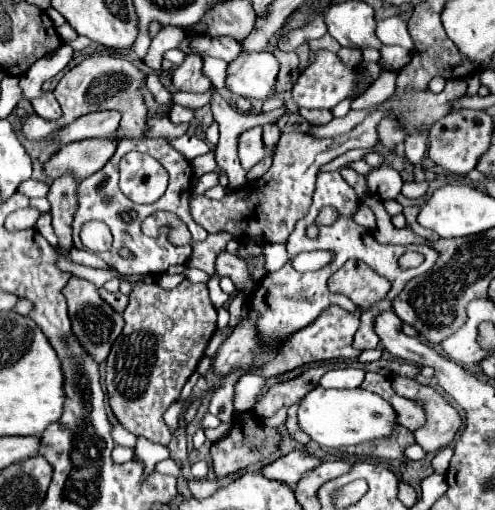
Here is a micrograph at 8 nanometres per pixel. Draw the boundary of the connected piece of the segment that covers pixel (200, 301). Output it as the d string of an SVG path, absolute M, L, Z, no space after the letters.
M57 248L63 256L59 266L73 276L87 278L101 288L113 278L123 278L133 286L129 294L129 304L123 312L125 328L115 340L111 354L107 358L107 392L109 406L113 408L117 420L135 436L143 436L155 444L169 444L173 434L163 420L165 410L179 398L181 388L195 370L195 364L203 356L213 332L217 330L217 312L211 304L207 284L193 284L183 280L173 290L163 290L157 284L147 284L137 274L121 276L115 270L85 268L77 266L67 258L67 250Z

